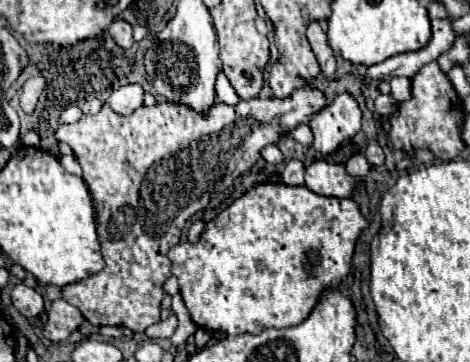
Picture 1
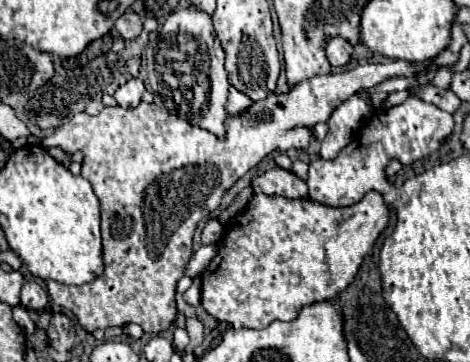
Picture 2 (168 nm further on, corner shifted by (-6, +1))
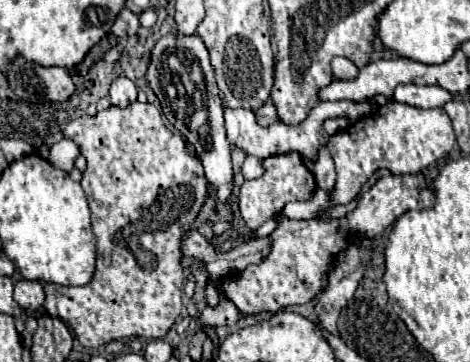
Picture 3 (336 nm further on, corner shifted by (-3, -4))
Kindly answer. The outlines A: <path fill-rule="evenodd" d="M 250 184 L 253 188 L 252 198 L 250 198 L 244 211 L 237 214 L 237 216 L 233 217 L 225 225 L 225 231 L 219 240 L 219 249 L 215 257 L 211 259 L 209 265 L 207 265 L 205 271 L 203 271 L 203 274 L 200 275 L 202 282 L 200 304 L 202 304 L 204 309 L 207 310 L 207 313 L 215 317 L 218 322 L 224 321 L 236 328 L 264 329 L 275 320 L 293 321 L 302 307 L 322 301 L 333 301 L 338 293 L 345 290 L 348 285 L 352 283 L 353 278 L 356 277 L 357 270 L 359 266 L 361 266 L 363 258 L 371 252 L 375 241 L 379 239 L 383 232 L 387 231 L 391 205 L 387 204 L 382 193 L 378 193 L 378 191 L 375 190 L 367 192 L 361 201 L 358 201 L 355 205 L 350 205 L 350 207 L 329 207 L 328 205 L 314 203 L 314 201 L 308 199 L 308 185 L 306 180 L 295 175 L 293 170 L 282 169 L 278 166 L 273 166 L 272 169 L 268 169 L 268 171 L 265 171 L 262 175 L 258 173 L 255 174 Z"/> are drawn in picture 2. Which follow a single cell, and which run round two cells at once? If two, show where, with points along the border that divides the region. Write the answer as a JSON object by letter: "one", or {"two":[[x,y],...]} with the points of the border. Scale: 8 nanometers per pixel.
{"A":{"two":[[253,196],[261,193],[287,198],[307,198]]}}

